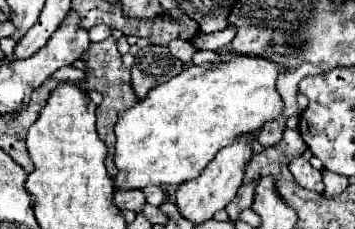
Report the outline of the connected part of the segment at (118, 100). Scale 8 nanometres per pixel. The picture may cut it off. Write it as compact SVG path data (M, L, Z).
M110 35L108 39L100 41L100 43L90 43L90 49L84 53L82 57L88 65L88 73L86 73L86 83L80 85L84 87L86 91L90 89L96 89L102 93L104 101L98 105L96 109L96 127L98 127L98 135L100 139L106 143L108 147L108 155L106 155L106 169L110 173L110 177L116 175L116 165L114 165L114 143L116 143L116 137L114 137L114 125L118 121L118 113L122 111L128 111L132 105L136 105L140 99L136 97L136 93L132 93L132 83L130 83L130 71L122 65L122 55L118 53L118 47L116 47L116 39Z

